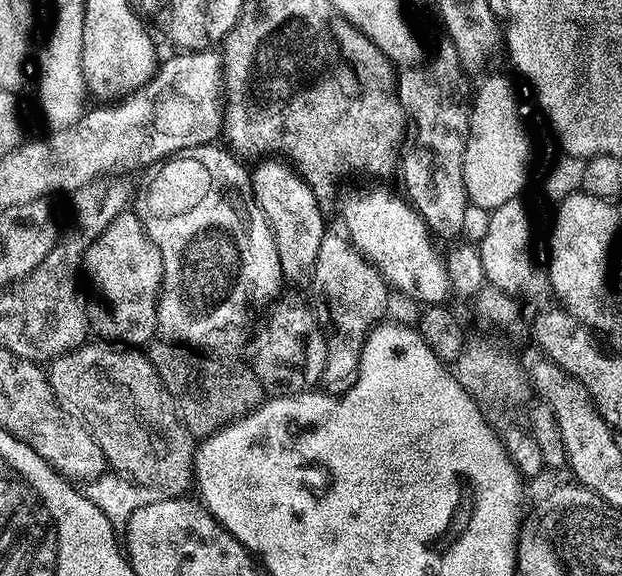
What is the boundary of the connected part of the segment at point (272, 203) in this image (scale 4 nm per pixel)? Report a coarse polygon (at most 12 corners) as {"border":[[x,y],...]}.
{"border":[[262,159],[254,198],[276,239],[283,282],[309,282],[328,231],[289,164]]}

